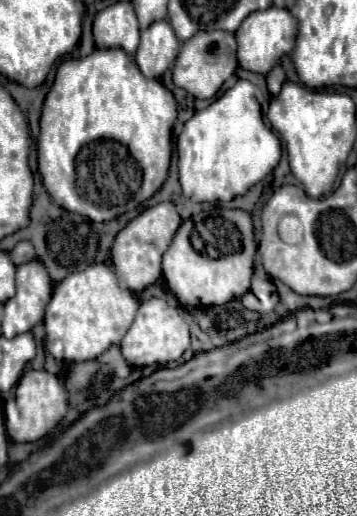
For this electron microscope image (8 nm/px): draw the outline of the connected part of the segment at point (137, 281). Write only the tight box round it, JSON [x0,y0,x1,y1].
[111,202,181,294]

